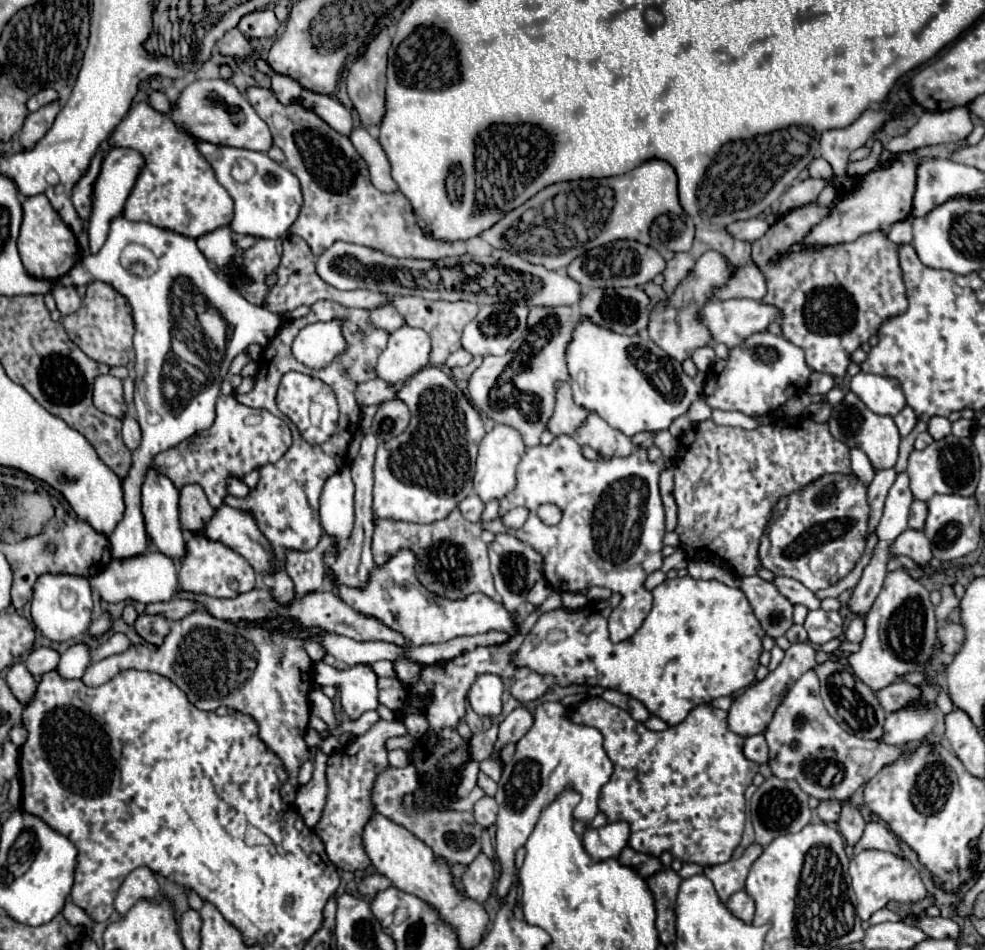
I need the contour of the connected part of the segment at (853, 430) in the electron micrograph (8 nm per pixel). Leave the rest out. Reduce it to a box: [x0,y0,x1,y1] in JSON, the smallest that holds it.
[829,391,899,471]

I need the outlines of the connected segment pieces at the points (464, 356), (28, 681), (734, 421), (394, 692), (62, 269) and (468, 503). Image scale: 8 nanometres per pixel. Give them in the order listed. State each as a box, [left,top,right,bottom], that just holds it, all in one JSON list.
[[447,349,473,367],[5,663,37,707],[711,409,763,429],[377,677,407,709],[17,195,81,283],[459,495,485,521]]

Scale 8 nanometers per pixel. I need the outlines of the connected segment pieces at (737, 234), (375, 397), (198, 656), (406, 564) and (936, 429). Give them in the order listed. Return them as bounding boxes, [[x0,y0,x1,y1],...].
[[727,217,769,241],[355,379,401,405],[83,611,327,803],[339,549,515,647],[927,417,951,441]]

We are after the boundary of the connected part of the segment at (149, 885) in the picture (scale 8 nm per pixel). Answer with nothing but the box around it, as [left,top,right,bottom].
[115,867,159,915]

